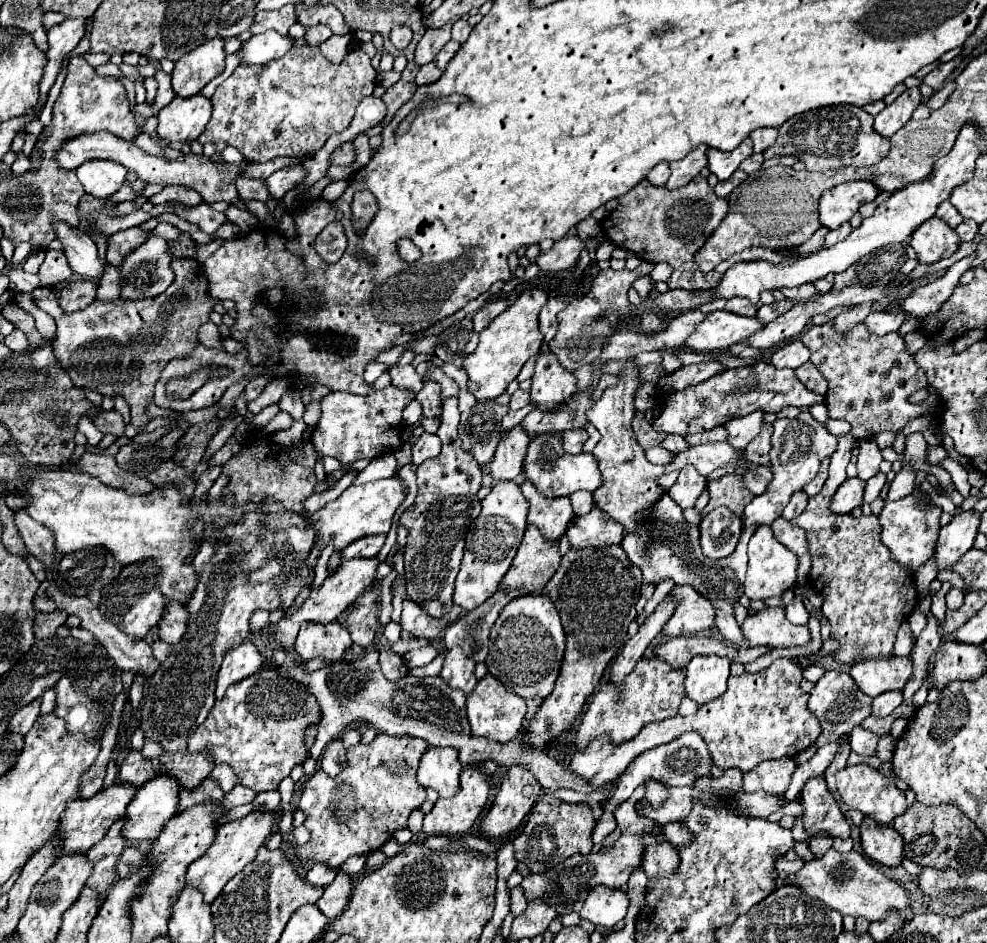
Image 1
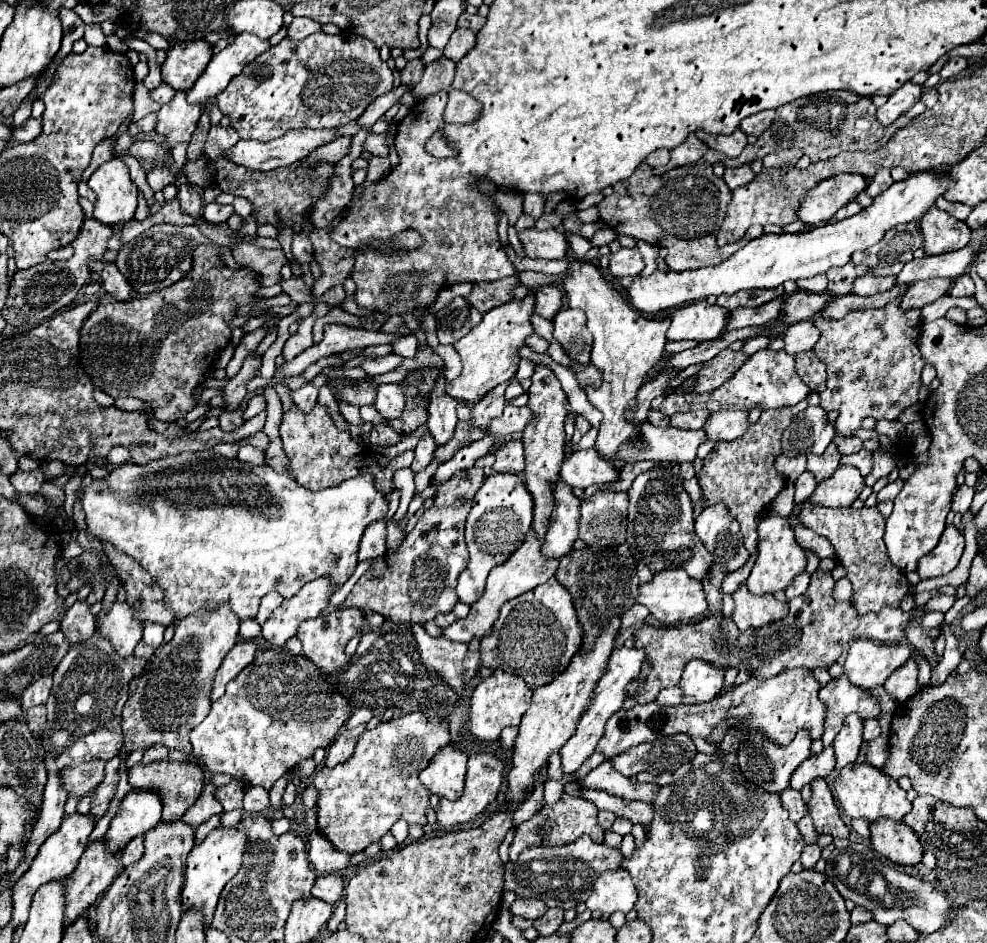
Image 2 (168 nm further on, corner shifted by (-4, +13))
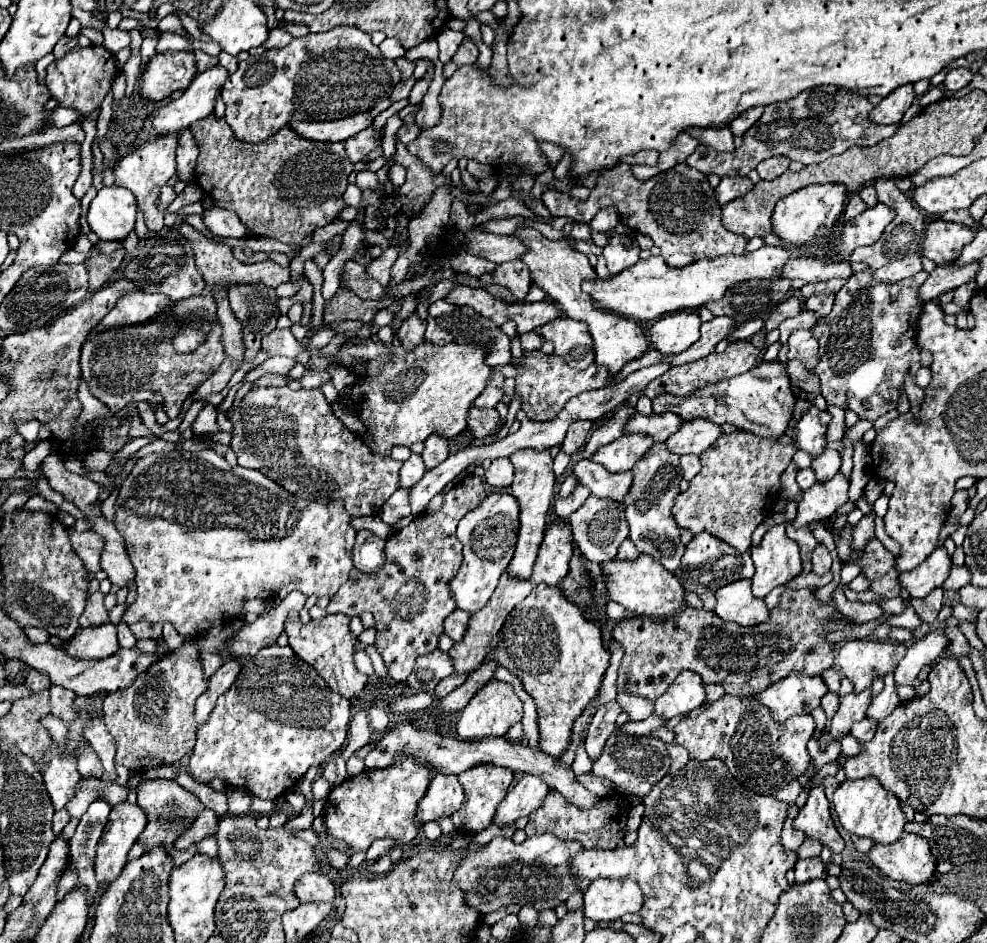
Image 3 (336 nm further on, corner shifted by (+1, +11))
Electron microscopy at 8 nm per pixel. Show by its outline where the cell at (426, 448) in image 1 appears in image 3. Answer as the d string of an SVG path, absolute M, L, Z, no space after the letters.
M411 454L411 458L407 462L403 462L401 470L399 470L399 488L411 488L413 484L417 484L425 474L425 464L421 460L421 456Z

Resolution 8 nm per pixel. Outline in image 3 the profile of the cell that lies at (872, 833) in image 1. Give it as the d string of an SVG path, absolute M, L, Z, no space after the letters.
M905 832L901 840L887 846L875 844L867 856L881 874L887 874L899 882L929 884L937 876L937 860L929 852L927 840L917 834Z

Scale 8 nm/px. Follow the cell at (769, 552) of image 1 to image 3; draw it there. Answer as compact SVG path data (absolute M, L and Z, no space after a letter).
M773 526L765 532L759 546L751 548L751 560L755 564L753 596L765 598L775 586L783 586L801 574L799 544L789 540L785 526Z

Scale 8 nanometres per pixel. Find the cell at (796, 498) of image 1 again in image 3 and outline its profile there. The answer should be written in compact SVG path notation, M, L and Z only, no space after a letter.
M803 468L797 472L797 484L801 490L807 490L815 484L815 472L811 468Z

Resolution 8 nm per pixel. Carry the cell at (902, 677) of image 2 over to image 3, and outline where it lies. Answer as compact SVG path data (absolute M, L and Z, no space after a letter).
M941 630L929 632L923 640L917 640L915 644L911 644L905 652L905 658L895 668L895 682L897 684L911 684L917 678L919 670L925 664L929 664L931 660L935 660L949 644L951 644L949 636Z

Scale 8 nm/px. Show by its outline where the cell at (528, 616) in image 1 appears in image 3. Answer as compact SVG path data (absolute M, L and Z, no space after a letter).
M539 584L533 588L533 592L511 612L511 616L505 620L499 642L493 646L493 650L487 654L487 660L495 660L499 666L505 666L513 674L517 674L523 680L523 688L527 694L533 696L537 706L537 724L539 724L539 748L541 752L559 758L565 748L569 748L571 740L571 728L573 720L587 708L589 700L597 696L603 674L609 666L611 654L603 648L599 628L587 620L575 604L569 604L559 588L549 588L545 584Z

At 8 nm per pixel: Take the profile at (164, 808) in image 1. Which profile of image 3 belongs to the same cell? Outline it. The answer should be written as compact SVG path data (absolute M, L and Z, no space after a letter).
M123 802L113 806L107 828L97 846L95 872L99 884L113 882L127 864L127 854L147 824L139 806Z

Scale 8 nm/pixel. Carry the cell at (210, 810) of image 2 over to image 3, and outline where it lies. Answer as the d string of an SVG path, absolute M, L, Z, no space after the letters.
M205 810L203 814L199 814L199 818L193 822L193 826L177 840L175 848L177 850L189 850L193 844L201 842L205 836L215 836L217 832L217 816L211 810Z

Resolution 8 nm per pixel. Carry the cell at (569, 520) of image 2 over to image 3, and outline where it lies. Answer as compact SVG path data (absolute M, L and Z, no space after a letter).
M555 520L547 530L543 544L539 548L539 556L535 560L533 584L547 584L547 586L559 586L559 582L569 572L569 560L573 554L571 546L573 534L571 526L565 520Z

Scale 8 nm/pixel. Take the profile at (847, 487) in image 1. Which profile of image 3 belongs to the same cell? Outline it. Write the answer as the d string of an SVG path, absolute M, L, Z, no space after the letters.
M843 474L833 476L833 480L817 482L803 492L803 500L797 506L795 526L805 526L809 522L821 522L835 514L839 506L847 502L849 480Z

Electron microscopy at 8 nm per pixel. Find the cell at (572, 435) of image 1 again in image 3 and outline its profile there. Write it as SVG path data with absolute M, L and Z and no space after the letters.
M577 420L577 422L573 422L573 424L569 426L569 430L567 430L567 436L565 436L565 442L563 442L561 450L563 450L565 454L575 454L575 452L579 452L579 448L581 448L581 446L585 444L585 440L587 440L591 428L593 428L593 422L591 422L591 420Z

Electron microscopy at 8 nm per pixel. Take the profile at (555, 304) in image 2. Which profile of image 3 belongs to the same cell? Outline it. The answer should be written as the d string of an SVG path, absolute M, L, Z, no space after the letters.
M511 260L505 264L499 264L493 272L493 284L505 286L507 290L511 290L511 294L517 300L523 300L529 292L531 286L531 276L529 270L525 268L525 264L521 264L521 260Z

